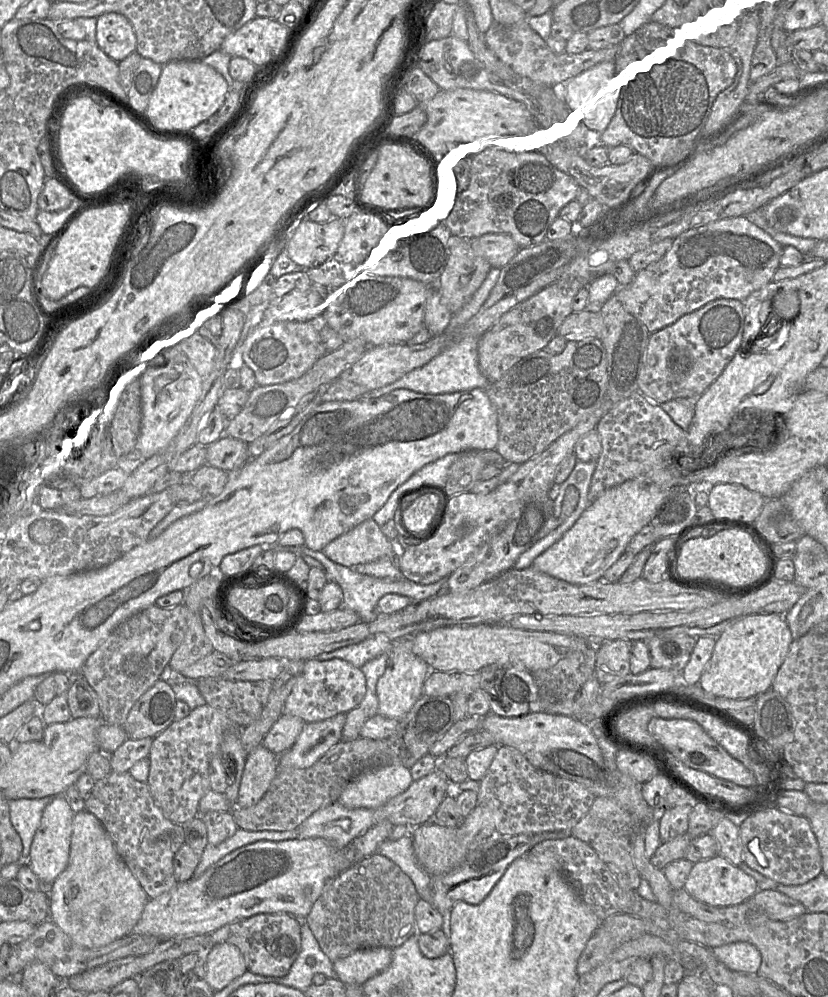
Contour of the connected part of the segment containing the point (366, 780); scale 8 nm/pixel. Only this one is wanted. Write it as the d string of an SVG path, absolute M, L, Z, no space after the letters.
M401 765L366 770L347 784L337 802L347 808L375 809L405 792L412 783L410 769Z

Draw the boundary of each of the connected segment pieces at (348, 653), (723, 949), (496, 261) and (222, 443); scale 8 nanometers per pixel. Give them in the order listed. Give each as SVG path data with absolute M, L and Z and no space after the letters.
M375 634L360 643L348 645L332 652L322 653L316 657L319 661L341 659L361 669L368 661L389 653L394 641L386 634Z
M735 942L713 948L714 956L732 971L757 975L761 953L749 942Z
M488 233L470 239L474 253L488 261L491 268L504 267L519 251L519 246L510 235Z
M227 435L207 445L206 464L226 472L236 471L250 459L248 443Z

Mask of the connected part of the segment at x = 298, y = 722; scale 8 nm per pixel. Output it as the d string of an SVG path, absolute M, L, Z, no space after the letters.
M282 714L265 735L261 744L274 755L280 756L291 748L304 725L301 718Z

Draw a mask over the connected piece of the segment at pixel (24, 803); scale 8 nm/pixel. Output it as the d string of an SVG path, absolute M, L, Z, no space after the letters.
M53 797L8 800L10 822L21 838L19 864L29 864L30 847L45 807Z

